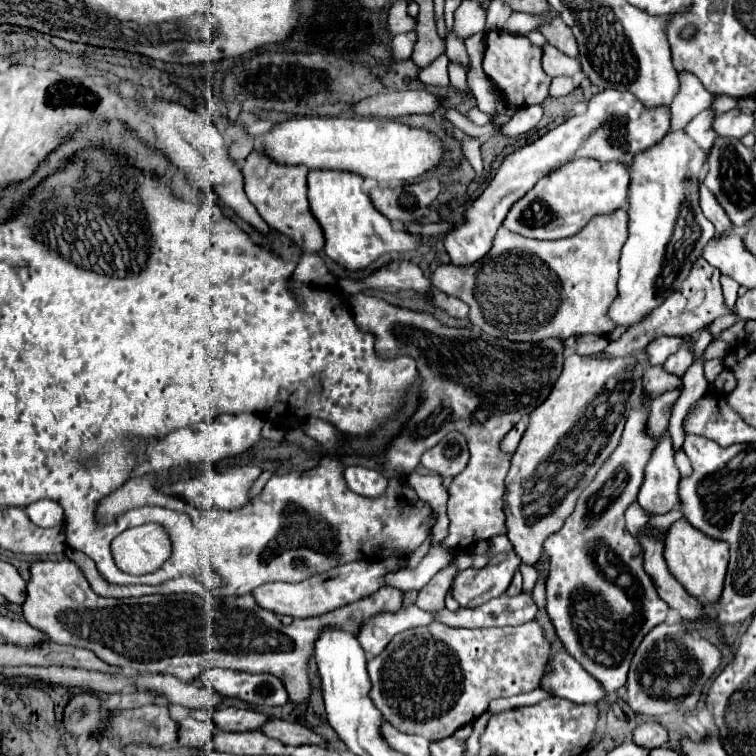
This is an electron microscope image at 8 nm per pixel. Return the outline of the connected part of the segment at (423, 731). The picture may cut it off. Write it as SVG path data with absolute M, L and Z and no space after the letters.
M532 620L522 626L506 628L480 628L464 630L444 624L430 624L424 628L412 628L392 638L386 652L368 660L372 678L372 700L380 706L384 718L404 734L420 734L430 742L452 736L458 728L480 718L494 698L516 696L530 692L538 686L544 666L550 658L550 644L546 642L542 628Z

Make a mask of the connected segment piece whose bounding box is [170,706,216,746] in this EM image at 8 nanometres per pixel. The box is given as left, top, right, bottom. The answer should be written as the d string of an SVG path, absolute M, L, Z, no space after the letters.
M170 706L172 718L180 722L180 746L206 746L214 734L212 720L196 720L190 710L182 710L182 706Z

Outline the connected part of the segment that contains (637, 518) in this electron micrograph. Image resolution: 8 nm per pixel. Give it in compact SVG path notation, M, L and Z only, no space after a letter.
M634 502L628 510L626 510L626 528L632 536L638 536L644 526L648 526L648 514L644 514L644 510L640 510L638 502Z

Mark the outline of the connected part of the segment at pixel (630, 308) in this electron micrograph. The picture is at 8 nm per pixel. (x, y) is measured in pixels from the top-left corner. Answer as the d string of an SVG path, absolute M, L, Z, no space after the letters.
M670 130L658 144L634 156L630 164L630 194L628 194L628 240L622 248L620 258L620 280L618 280L618 298L610 306L608 316L618 326L636 324L644 314L652 312L668 294L676 292L684 278L688 276L694 260L702 254L706 242L714 236L714 226L704 218L698 204L698 180L706 164L706 152L684 132Z

